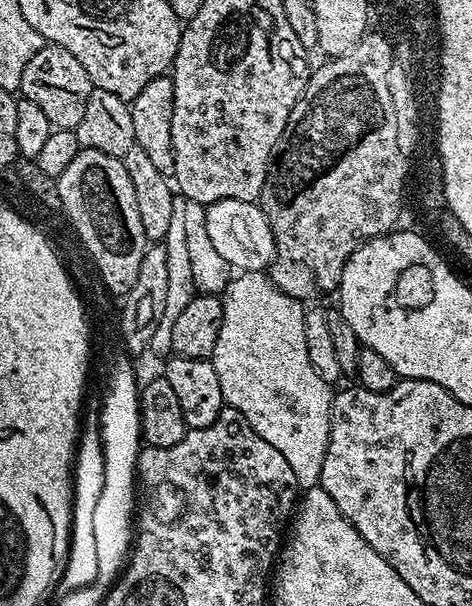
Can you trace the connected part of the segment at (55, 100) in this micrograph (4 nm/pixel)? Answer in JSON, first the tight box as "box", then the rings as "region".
{"box":[19,43,93,129],"region":[[[48,43],[30,61],[26,61],[26,69],[22,69],[22,81],[19,94],[25,99],[39,105],[42,113],[50,117],[53,128],[75,129],[82,121],[86,103],[90,99],[93,86],[86,69],[78,62],[78,57],[70,53],[70,49],[62,49],[58,45]]]}

